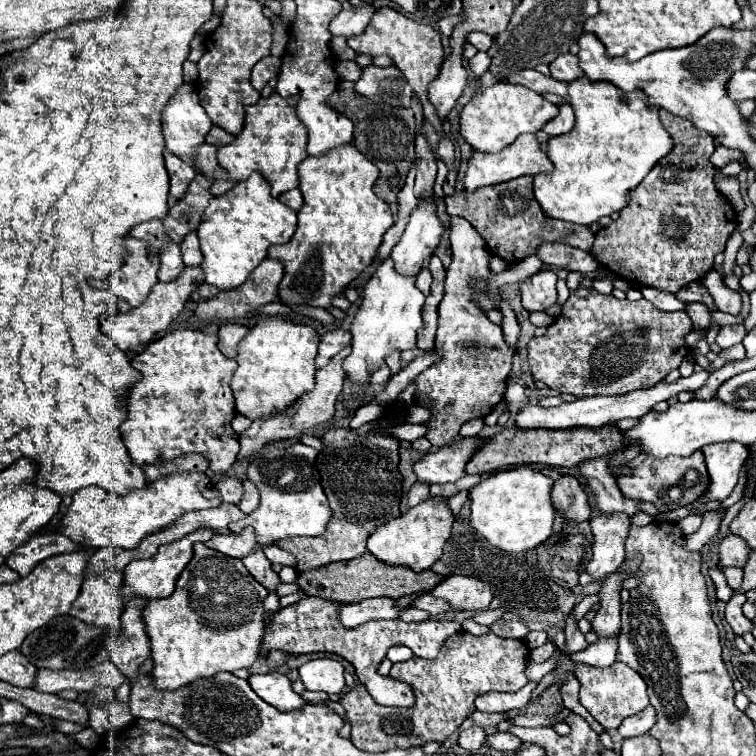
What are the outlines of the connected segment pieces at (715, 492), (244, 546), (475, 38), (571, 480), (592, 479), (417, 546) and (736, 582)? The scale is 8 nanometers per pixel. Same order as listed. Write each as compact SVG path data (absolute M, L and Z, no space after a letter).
M714 443L704 447L702 453L712 479L708 501L722 501L738 483L738 473L748 457L748 447L742 443Z
M246 527L242 533L214 535L210 541L206 541L206 547L220 551L228 557L236 557L236 559L242 559L244 555L248 555L254 545L256 545L256 539L254 539L252 527Z
M474 33L474 35L468 35L468 43L472 43L478 51L488 51L492 47L492 37L484 33Z
M562 475L552 485L552 503L556 509L564 513L564 517L572 523L580 523L590 519L590 505L584 493L584 487L576 477Z
M606 457L582 461L578 465L578 473L584 479L584 483L590 487L590 491L594 493L594 499L596 499L596 505L600 511L604 511L604 513L622 511L628 515L636 513L638 501L626 499L622 495L622 491L616 485L616 477L608 469Z
M428 497L420 505L408 509L404 515L384 523L368 537L368 551L390 565L406 565L414 571L424 571L432 567L440 555L442 547L450 537L450 529L454 523L452 509L446 497Z
M720 567L720 569L722 569L722 573L724 573L728 585L730 585L734 591L738 591L738 589L740 589L740 583L742 583L742 569L738 569L738 567Z

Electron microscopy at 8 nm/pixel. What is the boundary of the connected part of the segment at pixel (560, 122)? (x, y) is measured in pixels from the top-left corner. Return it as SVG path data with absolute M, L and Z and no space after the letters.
M568 103L560 105L560 113L558 117L554 117L552 121L548 121L542 131L546 131L548 135L564 135L574 127L574 111Z

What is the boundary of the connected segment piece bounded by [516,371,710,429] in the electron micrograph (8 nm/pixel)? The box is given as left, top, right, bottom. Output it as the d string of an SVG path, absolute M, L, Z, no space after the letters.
M698 371L690 377L680 377L676 383L666 383L660 381L656 383L656 387L648 387L648 391L632 391L632 395L620 395L620 397L582 397L576 399L574 403L562 403L560 407L540 407L540 405L524 405L520 409L520 413L516 415L516 427L520 429L572 429L572 427L604 427L610 423L616 423L624 417L632 417L632 419L640 419L640 415L646 415L656 403L660 401L668 401L672 397L676 397L682 391L696 391L700 389L706 379L708 379L708 371Z

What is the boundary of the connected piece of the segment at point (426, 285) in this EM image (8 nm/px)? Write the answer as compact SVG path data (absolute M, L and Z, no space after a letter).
M424 267L420 273L418 273L418 279L416 279L416 287L424 293L424 295L430 295L430 283L432 283L432 275L430 275L430 269Z

